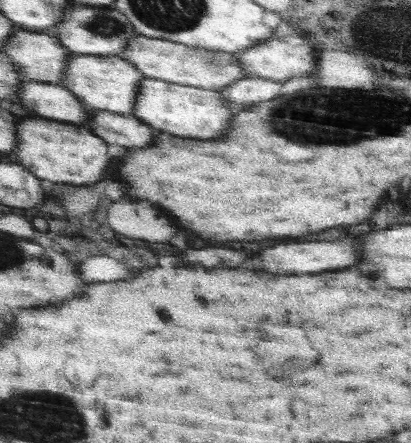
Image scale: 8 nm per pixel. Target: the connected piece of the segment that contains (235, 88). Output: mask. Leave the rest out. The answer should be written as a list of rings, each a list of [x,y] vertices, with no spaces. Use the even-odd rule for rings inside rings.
[[[248,77],[223,88],[220,93],[236,112],[255,103],[260,103],[260,101],[278,98],[279,95],[282,95],[282,82],[276,83],[270,79]]]

